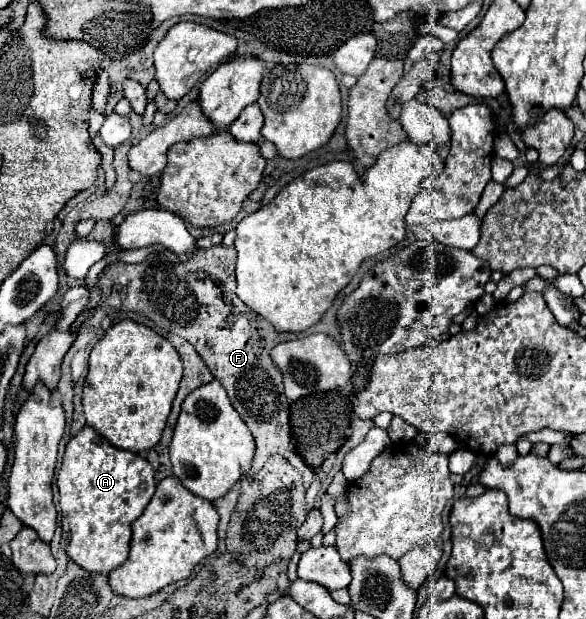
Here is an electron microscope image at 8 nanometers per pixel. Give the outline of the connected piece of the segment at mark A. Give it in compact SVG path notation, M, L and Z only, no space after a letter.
M84 427L76 437L70 439L66 445L66 453L58 471L58 493L60 493L60 513L62 513L62 547L66 555L84 567L86 571L108 575L118 569L130 551L132 539L132 523L142 515L146 505L150 503L156 487L152 465L136 453L128 453L122 449L112 447L102 439L92 427Z

